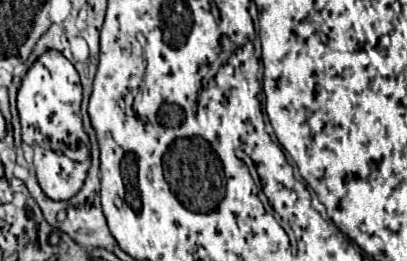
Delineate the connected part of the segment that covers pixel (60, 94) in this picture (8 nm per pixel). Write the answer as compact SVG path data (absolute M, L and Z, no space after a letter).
M55 48L45 50L31 64L27 74L23 76L23 82L17 92L17 110L19 110L19 120L21 120L21 138L27 146L33 148L33 166L37 172L39 186L53 200L67 200L67 198L75 196L81 190L83 180L87 176L87 170L89 170L89 164L91 164L89 160L77 162L77 160L69 158L63 150L59 150L63 146L75 146L77 140L81 140L89 146L89 138L87 138L83 124L81 124L79 108L81 108L81 82L79 82L79 74L75 70L75 66L59 50L55 50Z

